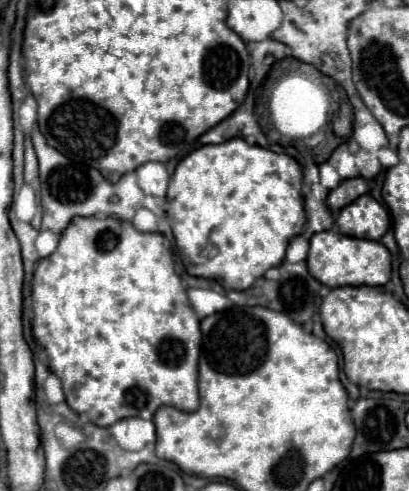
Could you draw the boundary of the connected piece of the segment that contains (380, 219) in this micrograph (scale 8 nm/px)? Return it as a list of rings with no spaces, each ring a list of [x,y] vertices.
[[[361,195],[355,199],[355,203],[339,211],[335,223],[343,235],[379,241],[387,233],[391,219],[387,209],[379,205],[371,195]]]

